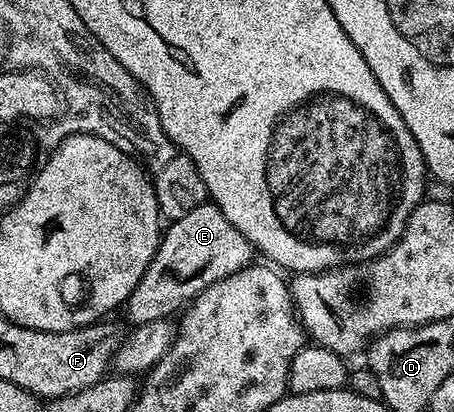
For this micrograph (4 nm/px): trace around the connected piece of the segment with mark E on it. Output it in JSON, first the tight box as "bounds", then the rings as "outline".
{"bounds":[124,200,256,327],"outline":[[[203,200],[199,206],[194,206],[191,210],[190,207],[183,209],[180,218],[171,221],[165,227],[153,260],[148,264],[144,276],[140,276],[140,284],[136,284],[134,291],[125,300],[124,311],[126,310],[126,318],[130,321],[129,325],[136,327],[148,324],[152,320],[177,315],[179,311],[189,306],[200,292],[204,292],[204,288],[251,265],[253,258],[250,257],[255,257],[255,254],[256,251],[250,241],[240,236],[240,232],[236,232],[232,224],[228,224],[228,216],[224,216],[224,212],[220,212],[220,208],[213,202]]]}

